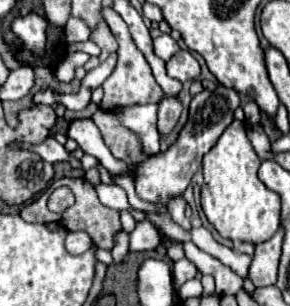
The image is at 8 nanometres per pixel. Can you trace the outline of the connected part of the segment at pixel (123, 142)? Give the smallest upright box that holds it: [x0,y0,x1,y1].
[92,110,148,164]

